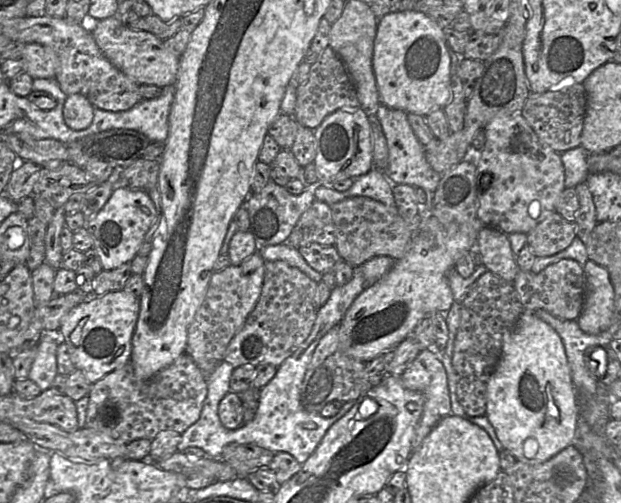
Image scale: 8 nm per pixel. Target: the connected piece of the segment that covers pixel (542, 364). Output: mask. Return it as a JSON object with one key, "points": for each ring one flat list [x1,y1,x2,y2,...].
{"points":[[524,311,505,336,498,364,488,381,486,399,485,416,505,450,518,461,530,465,544,463,572,444,579,406,565,348,558,333,539,319,535,312]]}

